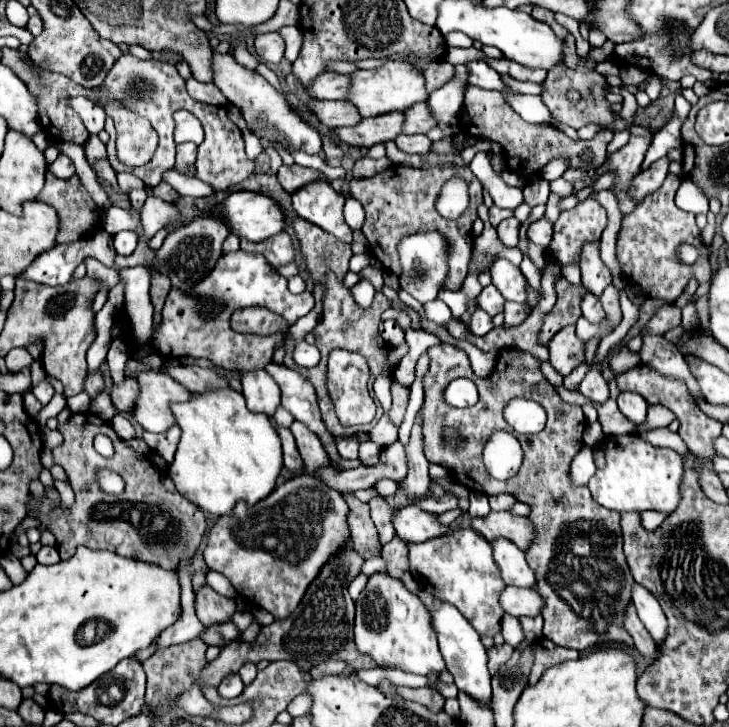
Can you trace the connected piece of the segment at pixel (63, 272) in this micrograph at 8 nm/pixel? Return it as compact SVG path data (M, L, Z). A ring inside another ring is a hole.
M101 231L89 239L81 239L69 245L55 245L49 251L43 251L21 273L21 277L43 285L65 285L83 259L95 256L103 265L113 267L115 255L113 237L107 231Z

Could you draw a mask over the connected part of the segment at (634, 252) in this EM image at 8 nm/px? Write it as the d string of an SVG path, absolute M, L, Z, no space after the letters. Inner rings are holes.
M669 173L665 183L657 191L647 195L637 205L637 211L629 215L629 219L623 219L621 239L617 239L617 257L621 259L621 269L627 279L637 283L647 297L663 299L667 303L673 303L692 278L701 284L710 281L712 275L707 257L699 258L694 265L681 265L675 257L675 251L681 243L701 243L701 231L695 223L695 215L677 209L677 205L673 203L679 183L681 179Z

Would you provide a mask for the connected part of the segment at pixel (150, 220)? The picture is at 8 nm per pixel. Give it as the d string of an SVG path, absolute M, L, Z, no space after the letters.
M149 195L145 205L141 207L141 223L145 229L145 239L151 239L161 227L171 225L177 217L179 217L179 211L175 205Z

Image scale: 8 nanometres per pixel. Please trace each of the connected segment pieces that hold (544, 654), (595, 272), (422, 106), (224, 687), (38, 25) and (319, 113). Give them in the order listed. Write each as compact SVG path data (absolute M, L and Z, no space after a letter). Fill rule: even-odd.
M541 639L535 643L535 665L531 669L531 677L529 677L529 685L535 685L541 675L561 663L561 661L567 661L567 659L579 659L581 655L575 651L575 649L569 649L569 647L557 647L553 641L549 639Z
M589 243L585 255L581 255L581 279L583 285L595 295L601 297L603 289L611 283L611 273L599 259L599 243Z
M415 103L409 109L403 111L405 115L405 123L403 123L403 133L411 135L411 133L427 133L431 127L435 127L435 119L429 113L427 103Z
M231 673L231 675L225 675L225 677L223 677L223 681L219 683L217 691L219 691L221 697L231 699L231 697L237 697L237 695L243 691L243 687L245 687L245 685L243 685L241 677L239 677L237 673Z
M27 7L27 11L29 11L29 23L27 23L27 31L31 33L31 35L39 35L41 33L41 29L43 29L43 23L41 23L41 17L39 17L39 13L35 11L35 7Z
M307 101L305 107L319 119L321 125L335 129L335 127L345 127L345 125L355 125L361 121L357 115L355 107L349 107L345 101Z

